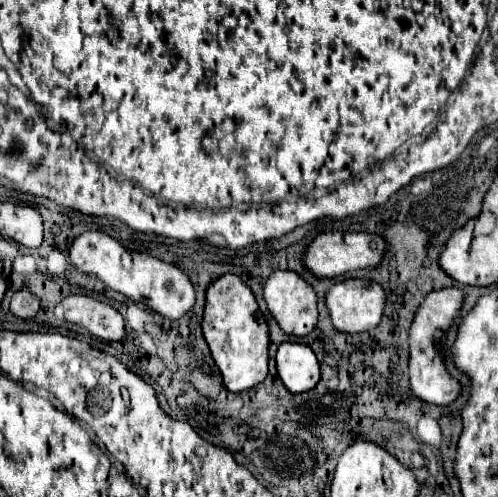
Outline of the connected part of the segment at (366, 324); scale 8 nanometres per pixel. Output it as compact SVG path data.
M350 278L332 286L326 304L336 330L356 334L368 332L380 324L386 308L386 296L380 284Z

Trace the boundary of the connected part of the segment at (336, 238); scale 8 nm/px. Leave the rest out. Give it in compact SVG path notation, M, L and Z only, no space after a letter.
M324 232L324 234L318 234L314 238L314 242L308 246L304 262L310 268L310 272L314 272L316 276L336 278L336 276L344 276L348 272L376 268L376 264L380 264L380 260L384 258L384 252L388 252L388 240L384 240L382 236L362 234L362 232L356 232L356 234Z

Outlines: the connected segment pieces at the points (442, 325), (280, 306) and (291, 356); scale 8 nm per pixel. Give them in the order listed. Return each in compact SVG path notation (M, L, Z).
M444 288L444 290L430 292L428 298L424 300L424 304L418 308L414 324L410 328L410 388L420 400L424 400L428 404L448 406L462 392L462 384L450 374L436 344L456 324L460 310L464 306L464 298L466 298L466 294L460 288Z
M290 270L274 272L268 278L268 282L264 284L264 300L266 300L272 316L276 318L276 322L280 324L280 328L286 334L306 336L312 330L316 330L316 326L318 326L318 296L316 296L316 290L300 274L290 272Z
M284 342L276 354L278 376L292 394L302 394L320 382L320 364L306 344Z

